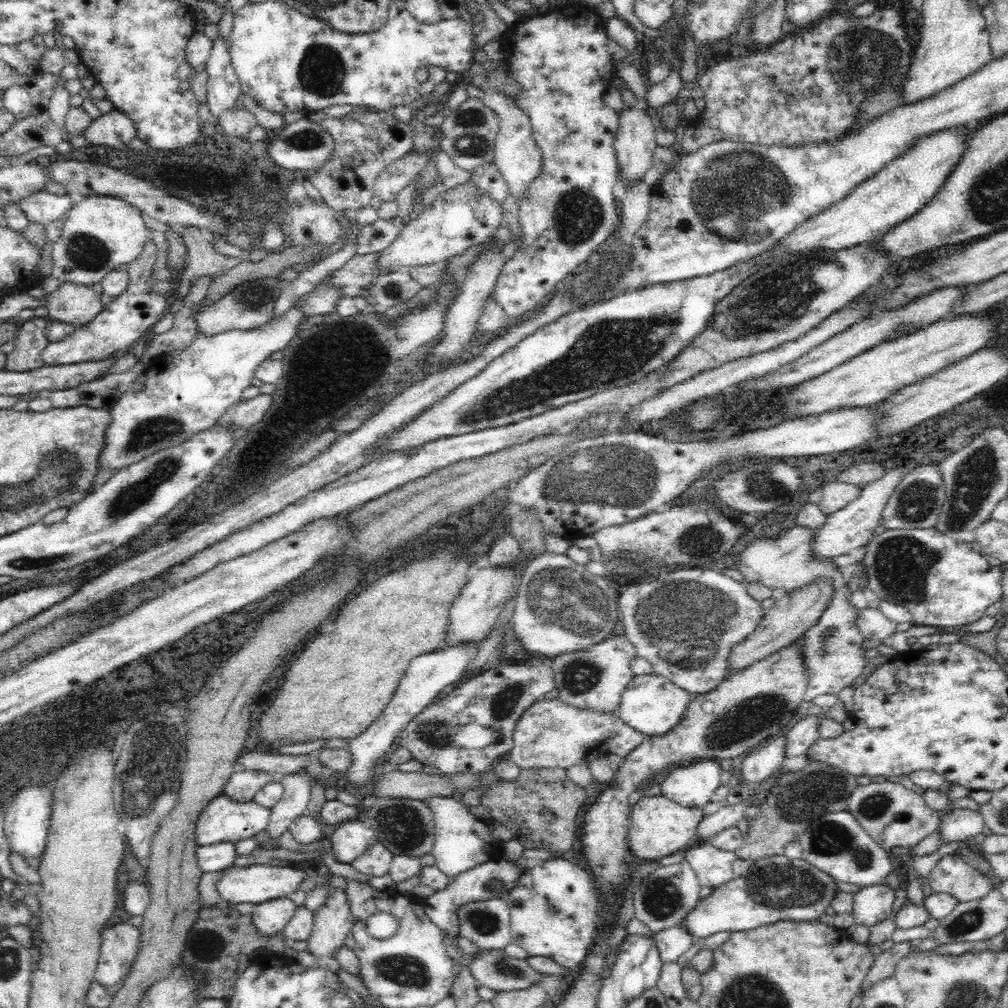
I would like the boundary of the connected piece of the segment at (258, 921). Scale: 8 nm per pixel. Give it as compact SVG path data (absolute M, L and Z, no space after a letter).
M287 897L258 903L251 913L254 926L261 934L275 935L288 924L296 907Z

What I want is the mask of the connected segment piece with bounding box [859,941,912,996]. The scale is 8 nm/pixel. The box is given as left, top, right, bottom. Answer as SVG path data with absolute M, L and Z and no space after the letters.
M910 941L894 943L888 951L882 951L882 954L875 956L873 965L860 986L861 996L864 996L875 982L893 976L896 965L910 952L911 948Z

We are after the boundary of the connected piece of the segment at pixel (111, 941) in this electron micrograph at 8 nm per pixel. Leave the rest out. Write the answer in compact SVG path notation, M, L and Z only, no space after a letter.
M118 923L101 932L100 956L95 970L95 981L108 988L122 981L128 974L138 952L138 928Z

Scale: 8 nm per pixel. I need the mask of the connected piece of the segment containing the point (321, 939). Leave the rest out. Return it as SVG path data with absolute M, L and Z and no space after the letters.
M336 889L336 896L328 900L314 913L313 931L306 940L306 951L318 957L334 957L344 947L346 936L353 926L350 905L346 894Z

